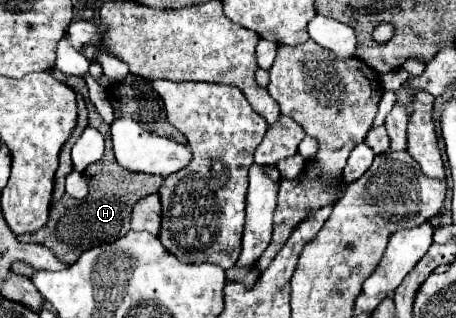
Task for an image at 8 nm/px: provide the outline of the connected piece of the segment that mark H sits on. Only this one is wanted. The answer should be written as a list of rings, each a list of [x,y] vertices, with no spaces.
[[[53,69],[51,75],[59,81],[63,81],[65,85],[69,85],[75,93],[85,97],[87,109],[89,109],[89,127],[97,129],[99,133],[103,133],[105,137],[105,155],[89,165],[95,169],[87,169],[83,173],[83,179],[89,185],[89,195],[83,199],[75,199],[71,195],[63,195],[61,201],[57,201],[51,207],[51,217],[47,221],[47,225],[41,231],[35,233],[27,233],[27,235],[19,235],[17,239],[23,243],[41,243],[45,247],[49,247],[61,261],[65,263],[75,263],[81,253],[85,253],[87,249],[93,249],[101,243],[113,243],[115,239],[123,237],[129,231],[129,215],[131,215],[131,207],[145,195],[157,193],[163,177],[161,175],[145,175],[145,173],[131,173],[127,169],[121,169],[117,161],[113,161],[113,149],[111,149],[111,135],[109,135],[109,125],[99,117],[99,113],[95,111],[95,107],[89,103],[87,99],[87,85],[83,77],[71,77],[71,75],[63,75],[61,71]]]

